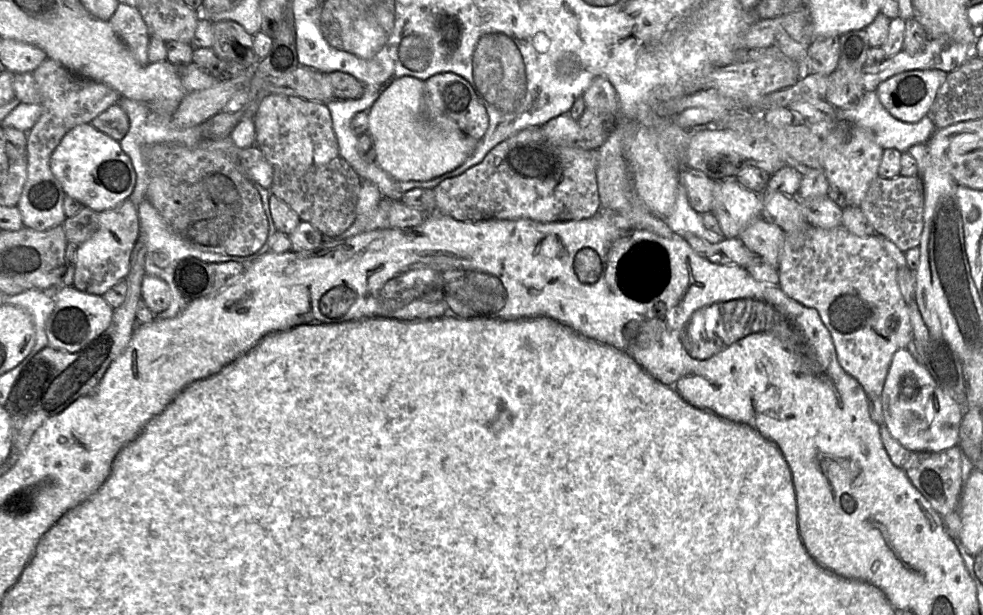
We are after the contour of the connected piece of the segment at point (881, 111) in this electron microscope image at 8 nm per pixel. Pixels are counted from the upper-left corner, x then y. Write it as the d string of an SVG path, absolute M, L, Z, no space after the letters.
M876 91L864 92L859 105L853 109L835 111L836 120L859 121L863 125L863 130L880 147L896 149L899 152L906 152L916 144L925 144L937 130L929 116L923 117L917 123L905 123L892 117L881 105Z

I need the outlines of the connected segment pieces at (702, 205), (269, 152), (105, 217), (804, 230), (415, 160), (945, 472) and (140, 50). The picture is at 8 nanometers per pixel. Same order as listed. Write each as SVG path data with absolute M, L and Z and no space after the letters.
M692 168L682 169L679 180L680 186L685 188L689 203L694 210L700 214L712 212L714 180Z
M271 94L260 102L254 122L255 145L274 168L306 170L325 165L339 156L332 117L325 104L296 96Z
M129 199L112 209L98 212L96 230L77 250L72 286L85 293L104 295L119 281L125 280L139 232L137 205Z
M813 225L798 227L784 235L778 272L778 286L788 297L818 311L831 334L838 362L845 372L860 383L867 396L881 396L893 355L907 347L912 339L912 326L909 303L897 283L898 267L883 248L880 236L859 237L843 226L832 229Z
M402 77L380 95L368 112L375 162L395 181L428 181L450 172L474 152L478 143L446 116L428 113L424 121L423 93L423 81Z
M885 423L881 424L879 429L884 448L893 464L908 476L911 483L920 491L933 509L941 516L959 509L962 492L962 453L960 447L956 445L939 452L910 450L891 435Z
M119 3L109 22L135 59L141 65L149 63L147 52L150 35L138 8Z

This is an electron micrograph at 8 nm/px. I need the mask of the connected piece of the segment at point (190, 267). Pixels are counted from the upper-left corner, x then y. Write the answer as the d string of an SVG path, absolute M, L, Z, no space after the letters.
M186 258L175 270L175 283L181 294L190 302L207 298L232 284L244 271L245 265L229 261L208 263Z

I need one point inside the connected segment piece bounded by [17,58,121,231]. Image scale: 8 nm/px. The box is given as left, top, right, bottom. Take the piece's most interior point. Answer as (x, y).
(67, 100)

